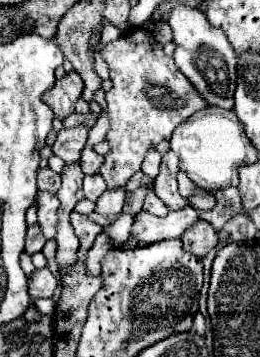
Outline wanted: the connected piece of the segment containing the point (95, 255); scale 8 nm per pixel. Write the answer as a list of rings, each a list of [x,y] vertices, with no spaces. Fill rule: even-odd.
[[[105,231],[99,233],[93,247],[91,247],[91,251],[89,251],[89,255],[87,255],[87,271],[89,271],[89,275],[99,275],[101,273],[101,261],[113,249],[115,249],[113,239]]]

